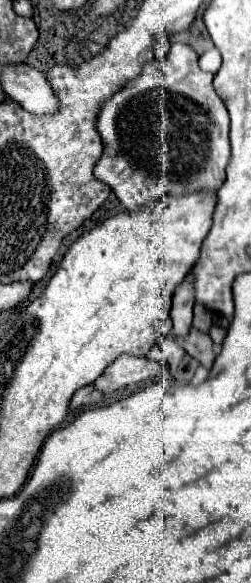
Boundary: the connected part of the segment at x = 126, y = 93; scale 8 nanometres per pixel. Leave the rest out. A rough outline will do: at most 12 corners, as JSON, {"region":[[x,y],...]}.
{"region":[[189,45],[99,113],[127,211],[217,191],[229,113]]}

